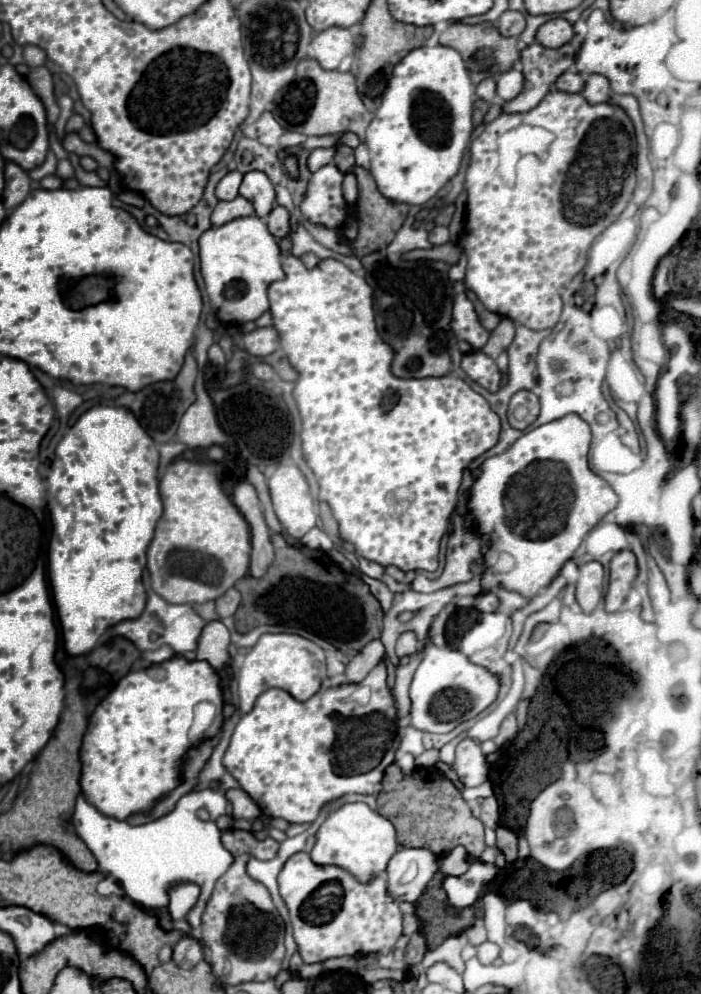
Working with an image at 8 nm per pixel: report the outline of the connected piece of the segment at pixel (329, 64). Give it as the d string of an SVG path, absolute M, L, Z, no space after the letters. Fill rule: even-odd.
M329 27L313 37L313 49L323 69L337 69L339 63L355 51L355 39L349 29Z

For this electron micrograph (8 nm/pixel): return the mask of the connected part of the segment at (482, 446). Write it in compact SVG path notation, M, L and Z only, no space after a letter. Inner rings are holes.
M287 255L287 257L285 257L285 259L283 259L283 271L285 271L285 279L281 279L281 281L275 281L275 283L271 283L271 285L269 285L269 289L267 289L267 293L269 293L269 301L271 301L271 315L273 315L273 327L275 327L275 329L277 329L277 333L279 333L279 341L281 341L281 349L283 349L283 351L285 351L285 353L287 353L287 357L289 357L289 363L291 363L291 367L293 367L293 369L295 369L295 371L297 371L297 373L299 373L299 379L297 379L297 383L295 383L295 389L293 389L293 397L295 397L295 403L297 403L297 409L299 409L299 415L301 415L301 421L303 421L303 431L301 431L301 441L303 441L303 455L305 455L305 461L307 461L307 465L309 465L309 467L311 467L311 471L313 471L313 473L315 473L315 477L317 477L317 483L319 483L319 499L321 499L321 501L327 501L327 503L329 503L329 507L331 507L331 511L333 511L333 517L335 517L335 521L337 521L337 523L339 523L339 533L341 533L341 537L343 537L343 539L345 539L345 541L349 541L349 543L353 543L353 545L355 545L355 555L357 555L357 557L363 557L363 559L367 559L367 561L375 561L375 563L379 563L379 565L383 565L383 567L387 567L387 565L395 565L395 567L399 567L399 569L401 569L401 571L435 571L435 569L437 569L437 567L439 567L439 543L441 543L441 539L443 539L443 535L445 535L445 533L447 533L447 529L449 529L449 519L451 519L451 515L453 515L453 511L455 511L455 507L457 507L457 499L459 499L459 487L461 487L461 481L463 481L463 471L465 471L465 469L467 469L467 467L469 467L469 463L473 463L473 461L475 461L475 459L477 459L477 457L481 457L481 455L483 455L483 453L485 453L485 451L489 451L489 449L491 449L491 447L493 447L493 445L495 445L495 443L497 443L497 441L499 441L499 431L501 431L501 421L499 421L499 417L497 417L497 413L493 413L493 411L491 411L491 407L489 407L489 403L487 403L487 401L485 401L485 399L483 399L483 397L481 397L481 395L479 395L479 393L475 393L475 391L473 391L473 389L471 389L471 387L469 387L469 385L467 385L467 383L465 383L465 381L463 381L463 379L459 379L459 377L449 377L449 375L445 375L445 377L427 377L427 379L399 379L399 377L395 377L395 375L393 375L393 373L391 373L391 347L387 347L387 343L383 343L383 339L381 339L381 337L379 337L379 333L377 333L377 327L375 327L375 313L373 313L373 289L371 289L371 287L369 287L369 285L367 285L367 281L365 281L365 279L363 279L363 277L361 277L361 275L357 275L357 273L353 273L353 271L351 271L351 269L349 269L349 267L347 267L347 265L343 265L343 263L341 263L341 261L335 261L335 259L321 259L321 261L319 261L319 263L317 263L317 265L315 265L315 267L313 267L313 269L307 269L307 267L305 267L305 265L303 265L303 263L301 263L301 259L299 259L299 257L293 257L293 255ZM395 391L397 391L397 393L399 393L399 395L403 395L403 407L393 407L393 409L391 409L391 411L383 411L383 407L381 407L381 403L383 403L383 405L395 405L395 403L397 403L397 401L399 401L399 395L397 395L397 393L395 393Z

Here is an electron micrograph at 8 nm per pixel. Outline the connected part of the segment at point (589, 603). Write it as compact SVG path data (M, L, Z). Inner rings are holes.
M597 561L585 563L579 567L579 579L577 579L577 603L583 613L591 613L597 603L601 601L601 585L603 585L603 567Z

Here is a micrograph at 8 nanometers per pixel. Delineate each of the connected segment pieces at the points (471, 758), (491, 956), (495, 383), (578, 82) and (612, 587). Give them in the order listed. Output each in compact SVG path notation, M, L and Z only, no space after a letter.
M463 739L457 745L457 757L455 757L455 773L459 775L459 781L465 787L477 787L487 779L487 763L485 755L481 753L481 747L473 739Z
M485 941L477 947L477 959L483 963L483 965L491 965L499 959L499 947L491 941Z
M471 351L471 353L463 355L461 367L475 383L479 383L489 393L499 391L499 387L501 387L501 371L499 371L497 363L491 357L487 357L483 351Z
M565 71L557 81L555 81L555 87L559 91L565 91L565 93L579 93L583 89L583 75L579 73L573 73L573 71Z
M619 551L611 559L611 567L609 567L609 589L605 595L605 609L609 613L621 609L635 577L637 577L635 555L631 551Z

